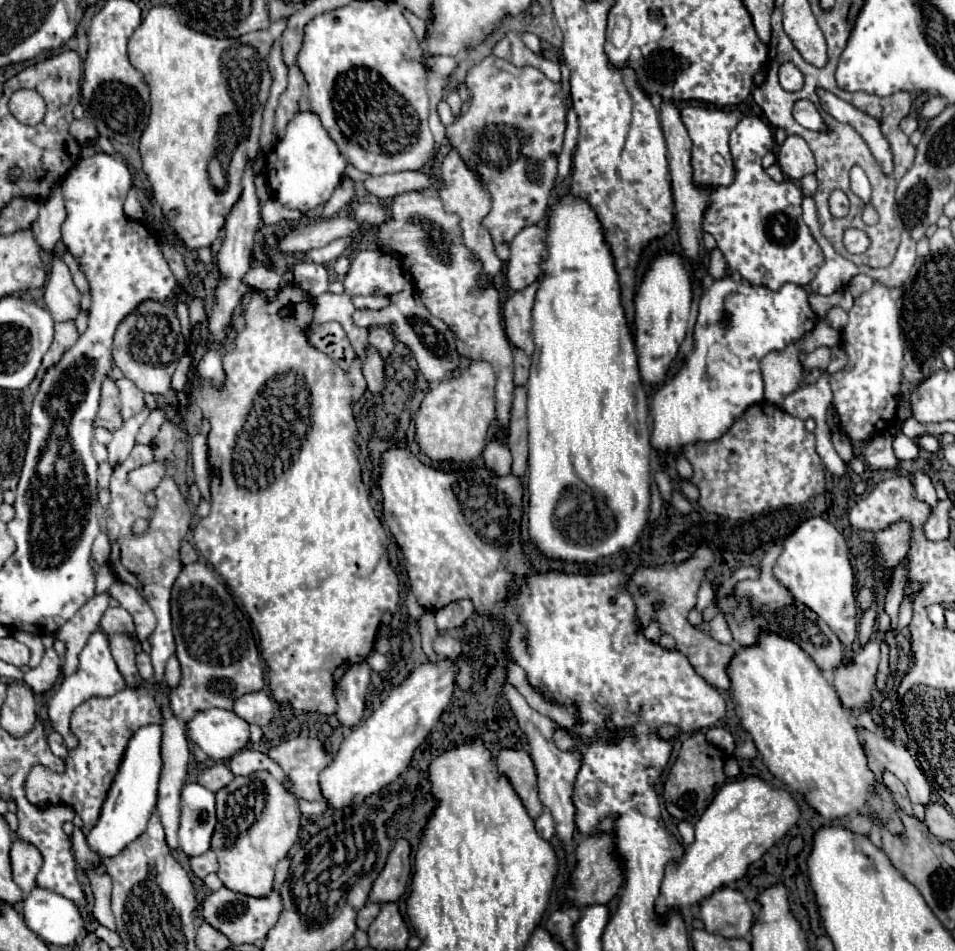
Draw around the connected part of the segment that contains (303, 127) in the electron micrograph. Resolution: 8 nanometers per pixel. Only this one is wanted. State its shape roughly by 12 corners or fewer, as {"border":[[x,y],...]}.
{"border":[[298,113],[266,161],[272,195],[310,211],[346,159],[318,115]]}

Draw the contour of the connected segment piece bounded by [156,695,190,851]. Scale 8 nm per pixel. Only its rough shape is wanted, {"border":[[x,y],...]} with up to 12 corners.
{"border":[[162,707],[162,759],[156,811],[166,843],[178,849],[180,789],[190,749],[186,727]]}

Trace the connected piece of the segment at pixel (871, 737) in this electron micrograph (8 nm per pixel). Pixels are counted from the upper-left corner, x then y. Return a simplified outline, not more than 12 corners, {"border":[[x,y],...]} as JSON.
{"border":[[860,729],[866,751],[906,785],[912,803],[932,803],[922,767],[904,747]]}

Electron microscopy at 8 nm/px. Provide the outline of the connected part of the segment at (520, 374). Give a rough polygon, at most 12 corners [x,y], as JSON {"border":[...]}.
{"border":[[514,349],[514,383],[526,385],[530,357]]}

